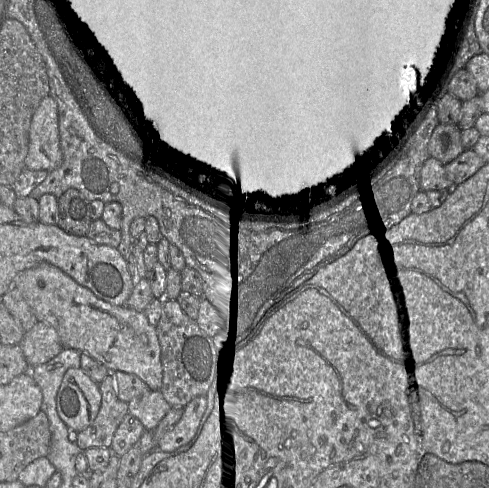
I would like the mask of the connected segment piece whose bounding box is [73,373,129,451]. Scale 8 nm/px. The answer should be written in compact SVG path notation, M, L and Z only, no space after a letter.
M111 373L99 383L99 387L101 406L95 420L84 430L73 433L82 451L91 447L110 448L118 426L129 413L128 403L118 397L115 379Z

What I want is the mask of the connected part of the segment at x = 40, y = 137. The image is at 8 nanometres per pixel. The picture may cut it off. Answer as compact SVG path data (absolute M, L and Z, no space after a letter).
M47 95L41 99L30 121L24 166L28 170L49 172L58 168L61 162L57 105Z

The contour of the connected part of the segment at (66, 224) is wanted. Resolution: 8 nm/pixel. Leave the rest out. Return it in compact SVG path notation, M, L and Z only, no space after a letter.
M70 188L58 198L57 225L66 233L75 236L87 236L91 218L91 201L77 189Z

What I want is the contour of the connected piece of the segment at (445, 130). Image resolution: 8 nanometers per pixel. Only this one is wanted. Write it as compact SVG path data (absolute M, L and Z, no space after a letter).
M439 123L429 141L430 157L445 165L460 156L465 150L461 142L461 130L459 125Z

